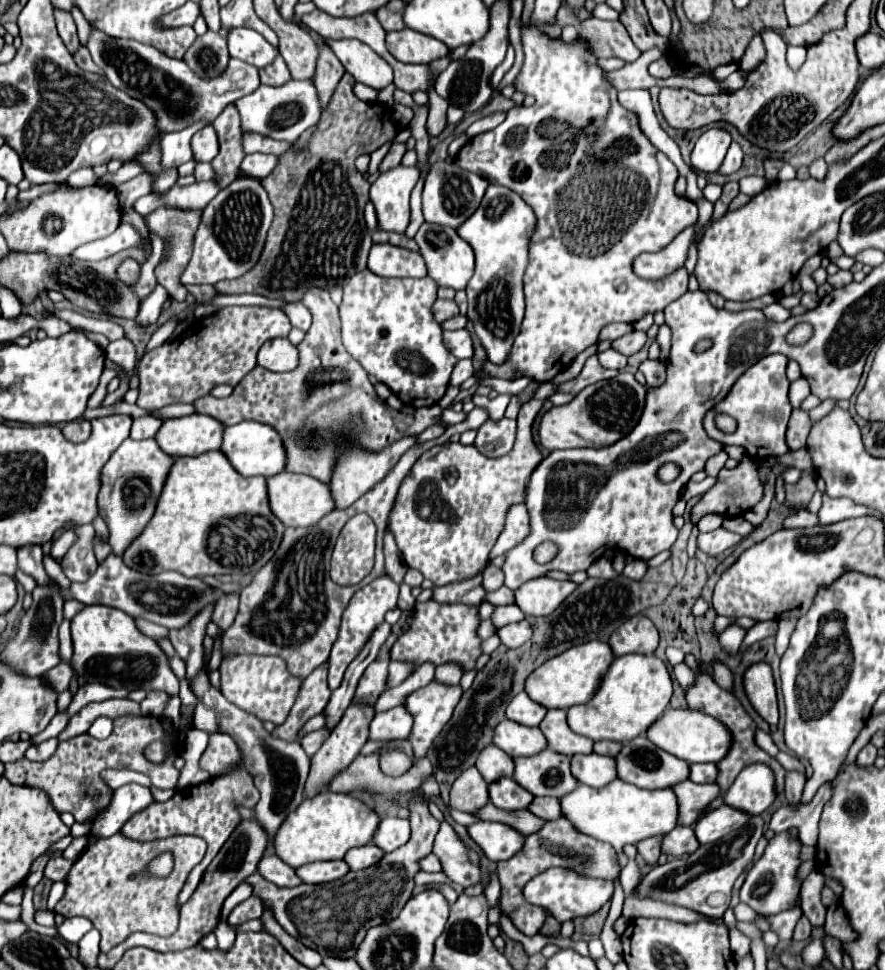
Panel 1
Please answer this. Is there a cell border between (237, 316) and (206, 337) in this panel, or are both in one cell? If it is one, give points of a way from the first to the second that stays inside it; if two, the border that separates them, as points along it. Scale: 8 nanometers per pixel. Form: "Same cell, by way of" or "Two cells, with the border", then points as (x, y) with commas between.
Same cell, by way of (209, 332)

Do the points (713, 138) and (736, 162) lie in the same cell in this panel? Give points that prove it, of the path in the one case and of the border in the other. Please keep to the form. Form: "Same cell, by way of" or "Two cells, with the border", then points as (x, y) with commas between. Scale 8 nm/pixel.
Two cells, with the border (717, 171), (720, 168), (720, 165), (723, 163), (724, 157), (726, 156), (728, 149), (730, 148), (731, 142), (733, 142)

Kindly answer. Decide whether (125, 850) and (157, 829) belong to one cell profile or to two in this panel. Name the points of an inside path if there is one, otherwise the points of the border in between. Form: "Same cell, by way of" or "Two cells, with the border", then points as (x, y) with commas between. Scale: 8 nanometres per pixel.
Two cells, with the border (120, 832), (126, 839), (132, 839), (133, 842), (140, 843), (156, 842), (157, 840), (167, 839), (170, 835), (175, 834), (196, 836)

